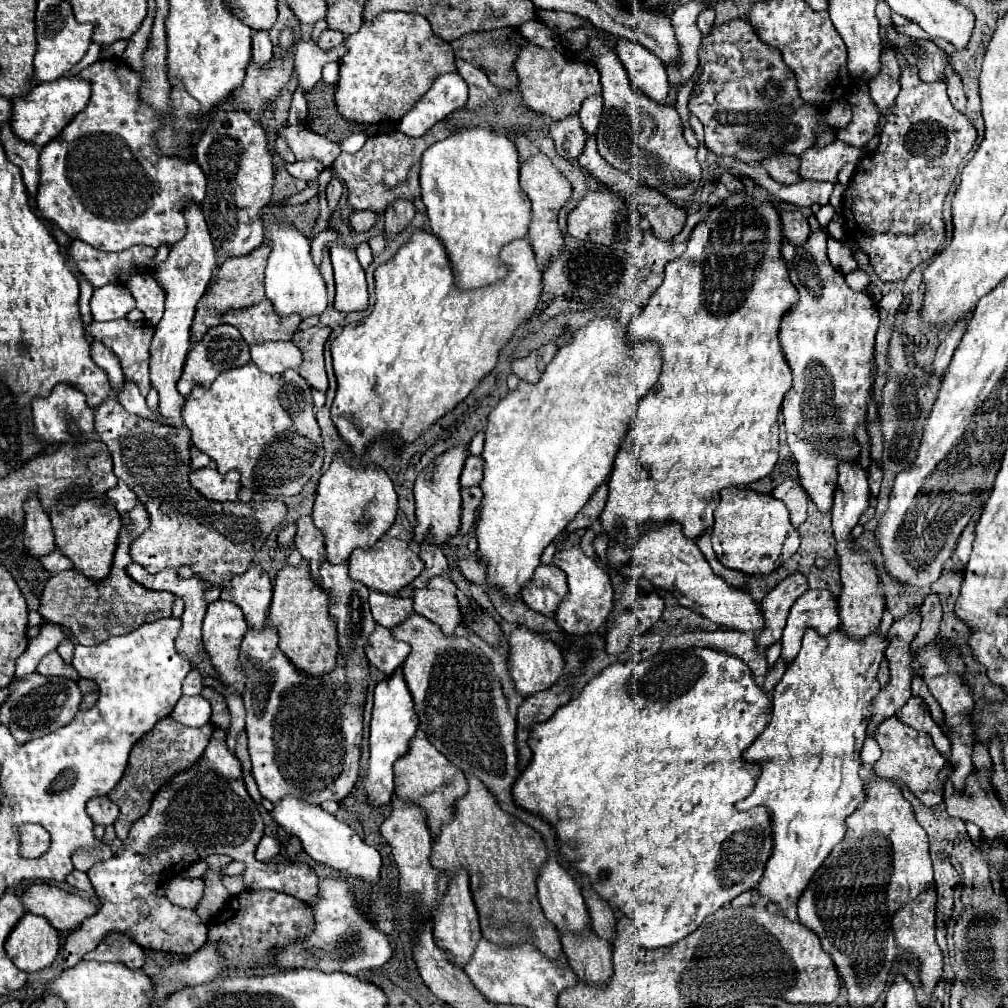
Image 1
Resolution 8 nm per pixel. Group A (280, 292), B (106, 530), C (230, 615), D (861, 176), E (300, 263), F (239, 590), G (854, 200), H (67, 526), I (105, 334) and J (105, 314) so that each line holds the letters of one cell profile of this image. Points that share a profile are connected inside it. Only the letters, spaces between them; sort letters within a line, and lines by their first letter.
A E
B H
C
D G
F
I
J

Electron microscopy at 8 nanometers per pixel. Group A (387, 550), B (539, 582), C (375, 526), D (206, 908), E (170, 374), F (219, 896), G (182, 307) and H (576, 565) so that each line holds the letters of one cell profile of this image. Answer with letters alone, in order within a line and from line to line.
A
B
C
D F
E G
H

